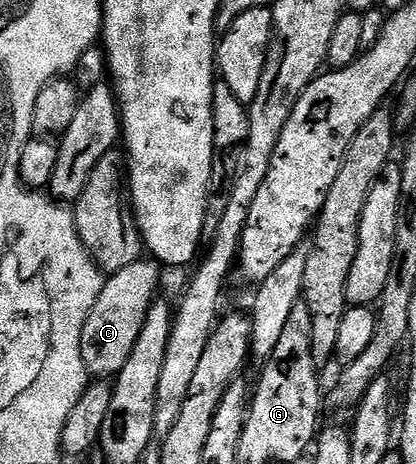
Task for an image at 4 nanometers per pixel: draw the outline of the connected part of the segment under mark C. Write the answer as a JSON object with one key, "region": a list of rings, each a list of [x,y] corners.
{"region":[[[141,260],[126,264],[126,268],[105,281],[102,292],[98,300],[94,300],[94,308],[90,308],[90,316],[86,316],[86,324],[82,328],[82,360],[89,375],[100,380],[111,379],[120,373],[126,360],[130,360],[130,352],[146,320],[146,312],[150,312],[153,302],[158,298],[156,289],[160,286],[159,269],[161,267],[155,261]]]}

